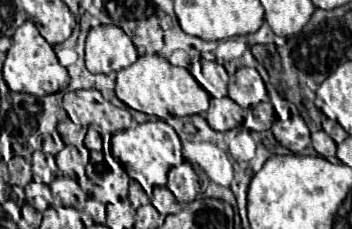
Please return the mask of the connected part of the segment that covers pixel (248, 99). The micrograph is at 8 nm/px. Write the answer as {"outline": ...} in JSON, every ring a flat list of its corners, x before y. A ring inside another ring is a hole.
{"outline":[[243,67,236,71,228,83,228,97,244,109,268,101,268,92,254,68]]}

